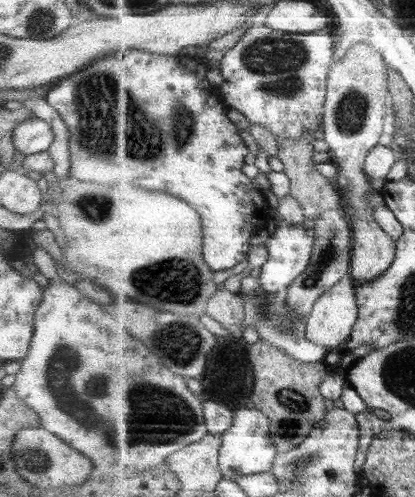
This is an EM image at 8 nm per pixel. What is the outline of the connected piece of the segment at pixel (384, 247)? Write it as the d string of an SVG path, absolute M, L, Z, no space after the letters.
M376 192L369 197L369 205L371 206L367 210L355 211L350 217L351 228L353 229L350 272L358 283L372 282L373 279L384 275L397 258L397 240L391 238L382 229L381 223L378 223L375 216L375 211L384 204L385 201L381 192Z

